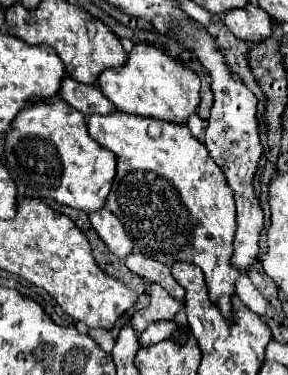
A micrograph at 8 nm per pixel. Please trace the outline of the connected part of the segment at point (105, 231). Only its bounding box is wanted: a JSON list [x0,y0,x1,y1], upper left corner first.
[90,207,132,259]

